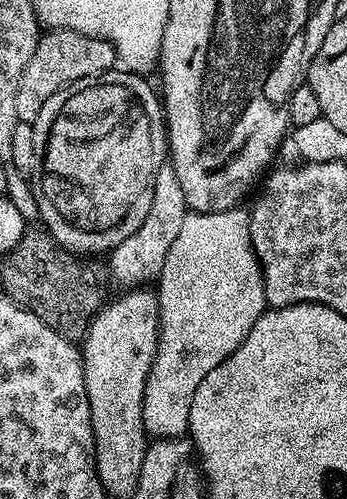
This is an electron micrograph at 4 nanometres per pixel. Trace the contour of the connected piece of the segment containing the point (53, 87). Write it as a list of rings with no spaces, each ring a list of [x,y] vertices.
[[[51,28],[43,31],[38,38],[38,45],[32,53],[28,66],[24,66],[24,74],[20,74],[20,87],[16,90],[16,114],[19,121],[24,124],[33,124],[34,119],[44,110],[44,102],[52,98],[64,86],[76,82],[80,78],[92,78],[111,71],[116,64],[114,47],[108,41],[98,36],[89,36],[77,28]]]

